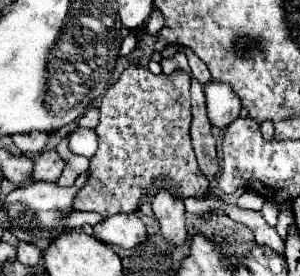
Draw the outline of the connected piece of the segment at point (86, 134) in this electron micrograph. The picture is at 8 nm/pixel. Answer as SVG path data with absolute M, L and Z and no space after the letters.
M74 129L68 135L68 147L72 153L76 155L84 155L84 157L92 157L98 149L98 141L96 141L96 133L92 129Z

